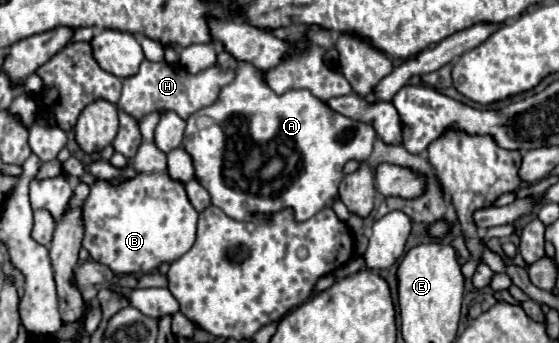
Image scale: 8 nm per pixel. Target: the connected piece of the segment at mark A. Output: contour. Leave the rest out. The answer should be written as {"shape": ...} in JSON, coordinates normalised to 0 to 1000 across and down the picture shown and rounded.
{"shape":[[[401,146],[390,152],[390,187],[397,198],[422,198],[422,227],[397,257],[386,303],[336,344],[329,385],[329,437],[340,449],[351,525],[372,554],[379,595],[422,641],[451,641],[458,618],[487,624],[501,606],[522,606],[537,647],[558,636],[572,606],[594,601],[615,513],[612,484],[623,466],[658,466],[673,408],[669,367],[587,327],[580,297],[551,280],[551,268],[512,268],[508,280],[494,280],[472,245],[462,198],[415,175]]]}

